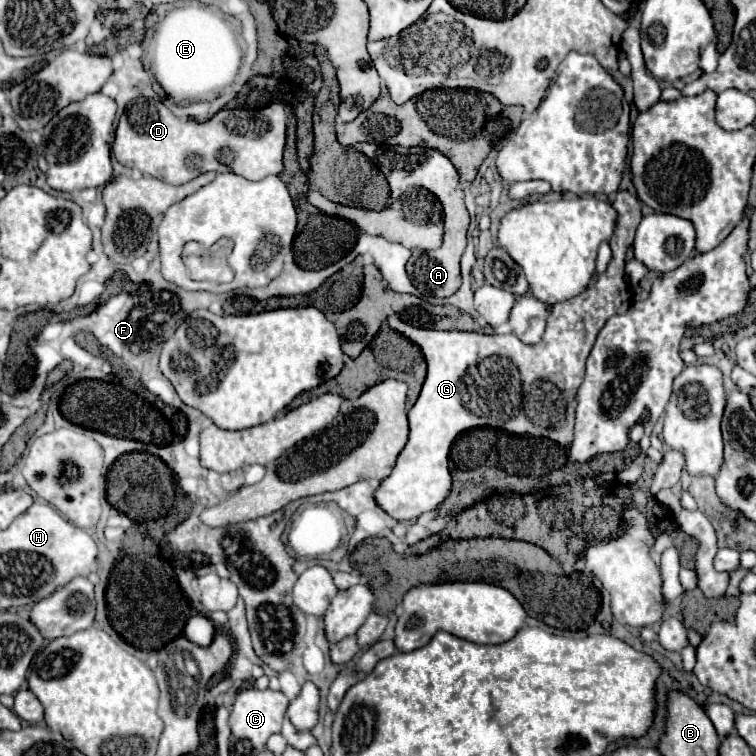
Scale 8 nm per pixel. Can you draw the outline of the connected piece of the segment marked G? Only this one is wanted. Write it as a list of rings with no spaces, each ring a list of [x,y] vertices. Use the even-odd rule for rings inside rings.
[[[618,191],[612,207],[618,213],[610,239],[612,261],[592,287],[552,307],[546,333],[536,345],[524,345],[514,333],[480,335],[464,331],[422,331],[400,321],[396,315],[388,317],[390,329],[408,337],[422,349],[428,375],[416,405],[408,411],[408,443],[404,451],[400,451],[392,473],[374,491],[374,501],[384,513],[396,521],[412,521],[426,511],[434,511],[446,499],[452,487],[448,471],[450,445],[454,437],[466,429],[492,427],[512,435],[546,437],[562,447],[572,443],[576,391],[584,377],[586,357],[604,323],[612,315],[628,311],[632,299],[628,283],[624,281],[624,255],[642,219],[640,201],[628,191]]]

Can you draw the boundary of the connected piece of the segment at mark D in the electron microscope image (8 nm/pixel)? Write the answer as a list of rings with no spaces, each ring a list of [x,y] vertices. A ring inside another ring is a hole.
[[[134,99],[122,113],[112,153],[124,167],[136,167],[142,175],[156,177],[168,185],[184,185],[194,177],[216,171],[236,173],[248,181],[260,181],[282,171],[282,149],[286,133],[284,103],[272,103],[264,109],[222,109],[212,119],[198,123],[178,119],[160,99]]]

